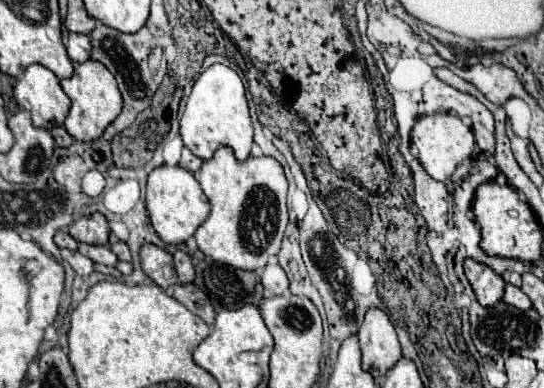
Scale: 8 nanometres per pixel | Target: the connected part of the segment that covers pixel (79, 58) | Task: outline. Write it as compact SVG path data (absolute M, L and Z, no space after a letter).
M71 33L69 35L69 43L67 43L67 53L71 57L71 61L75 63L83 63L91 57L91 39L85 33Z

